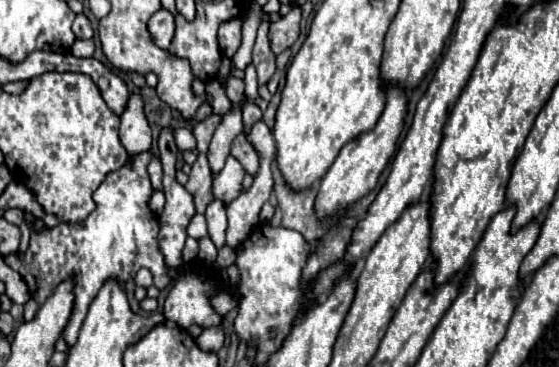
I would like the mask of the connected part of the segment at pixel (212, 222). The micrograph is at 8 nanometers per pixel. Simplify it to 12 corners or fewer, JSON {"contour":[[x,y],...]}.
{"contour":[[213,199],[205,209],[211,241],[225,245],[227,213],[223,201]]}

